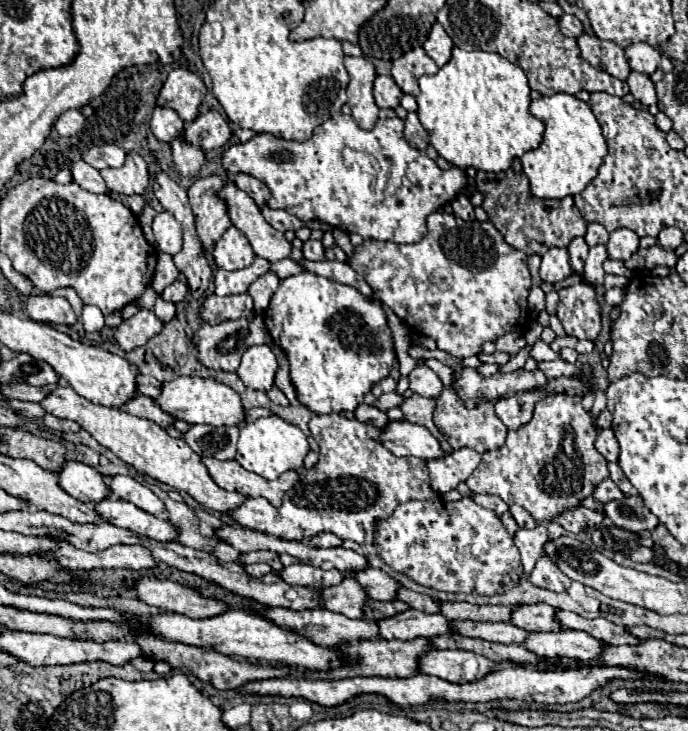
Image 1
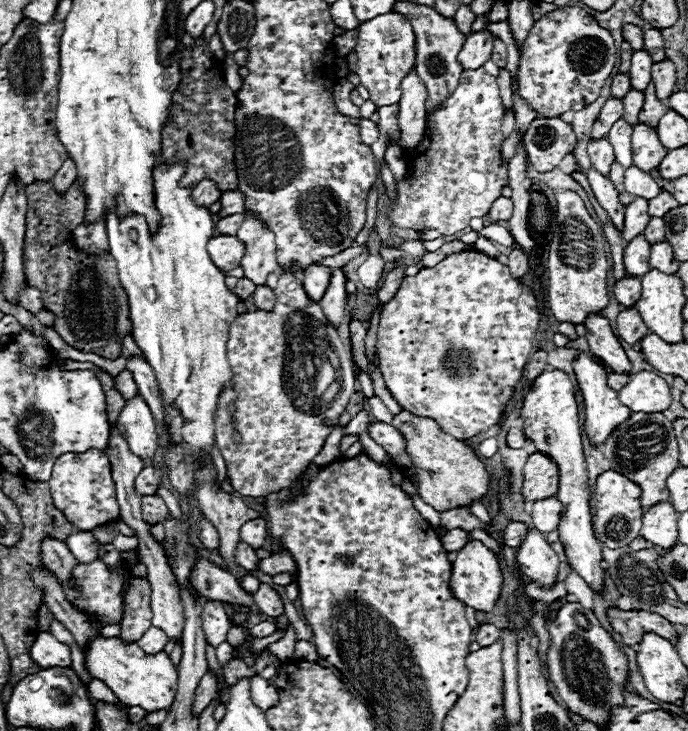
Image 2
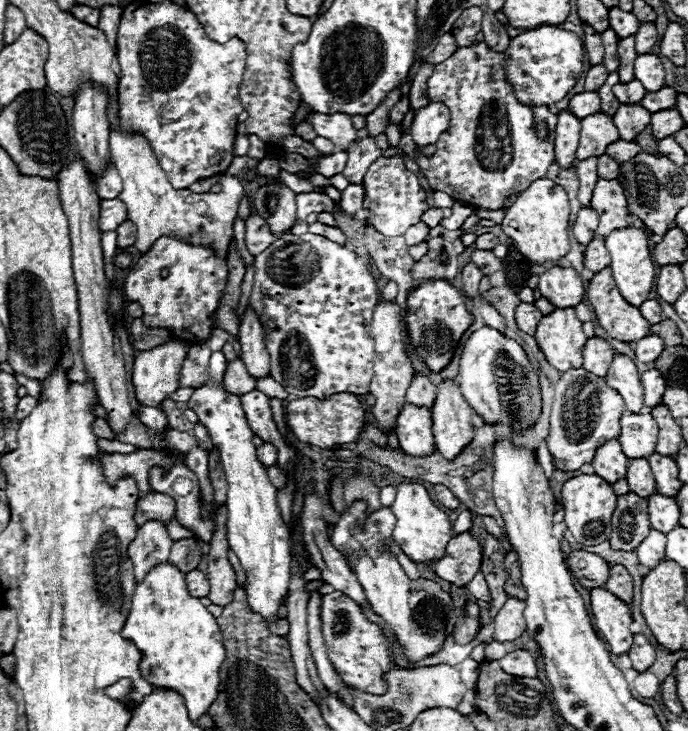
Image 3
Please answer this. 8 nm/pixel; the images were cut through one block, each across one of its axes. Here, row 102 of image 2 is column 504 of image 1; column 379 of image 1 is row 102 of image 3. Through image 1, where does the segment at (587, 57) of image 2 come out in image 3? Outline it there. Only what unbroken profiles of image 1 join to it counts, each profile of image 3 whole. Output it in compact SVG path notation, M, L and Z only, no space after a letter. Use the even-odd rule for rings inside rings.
M540 26L532 32L522 32L516 36L510 46L504 50L506 54L506 76L512 84L516 98L522 104L548 106L566 96L566 92L576 84L578 74L582 72L582 40L560 28L560 26Z

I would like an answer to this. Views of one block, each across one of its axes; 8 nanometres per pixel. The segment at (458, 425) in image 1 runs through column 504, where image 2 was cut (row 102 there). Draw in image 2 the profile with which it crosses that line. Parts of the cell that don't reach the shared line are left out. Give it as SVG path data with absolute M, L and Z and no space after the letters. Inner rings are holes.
M396 2L394 10L404 14L416 32L416 70L428 88L426 110L430 112L432 108L442 104L456 90L460 72L464 70L462 64L458 62L458 52L466 42L466 34L462 34L456 28L454 20L440 16L436 10L432 10L428 6L412 4L412 2Z

